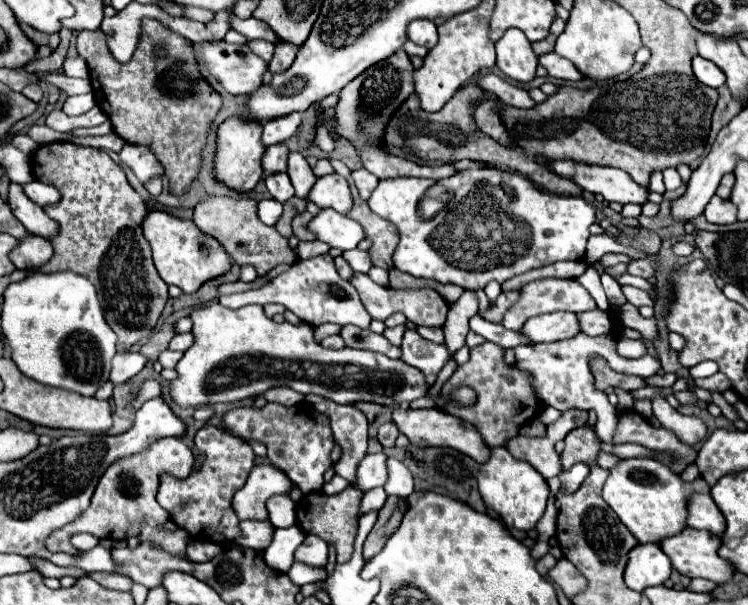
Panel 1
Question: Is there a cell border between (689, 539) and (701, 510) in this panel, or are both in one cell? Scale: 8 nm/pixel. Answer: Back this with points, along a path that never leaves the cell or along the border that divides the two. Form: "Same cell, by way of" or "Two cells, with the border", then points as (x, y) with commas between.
Two cells, with the border (687, 527), (694, 528), (694, 530), (705, 530), (711, 532), (713, 535), (721, 537)

